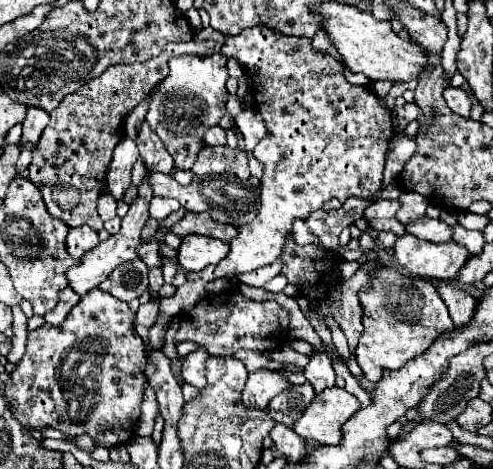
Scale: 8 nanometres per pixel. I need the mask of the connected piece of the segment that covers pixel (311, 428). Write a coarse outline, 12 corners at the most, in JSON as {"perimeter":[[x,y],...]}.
{"perimeter":[[341,387],[315,395],[297,435],[337,445],[341,425],[361,407]]}

